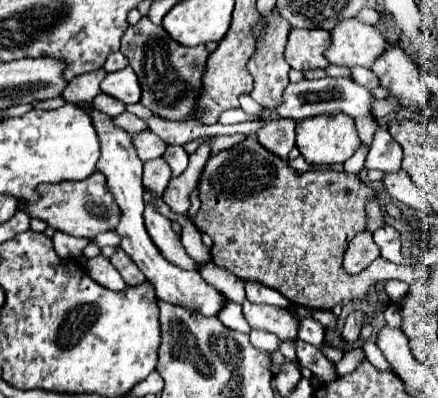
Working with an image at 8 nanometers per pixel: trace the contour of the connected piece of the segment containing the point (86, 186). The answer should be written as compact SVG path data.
M94 172L84 182L42 184L42 188L44 188L44 200L40 200L40 204L32 204L32 208L22 208L22 210L28 212L32 218L46 220L48 226L60 232L92 240L100 232L114 230L120 222L122 210L118 208L110 188L106 186L106 176L102 176L100 172Z

